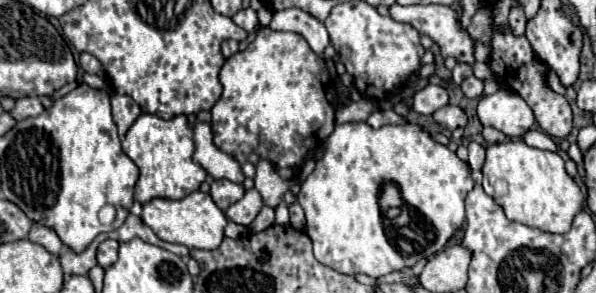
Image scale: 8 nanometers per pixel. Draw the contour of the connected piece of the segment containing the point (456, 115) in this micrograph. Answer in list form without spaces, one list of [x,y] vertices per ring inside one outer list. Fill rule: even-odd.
[[[444,107],[444,109],[440,109],[440,111],[434,113],[434,119],[436,119],[436,123],[440,123],[444,127],[448,125],[452,129],[466,125],[466,115],[462,113],[460,107],[454,107],[454,109],[452,107]]]

